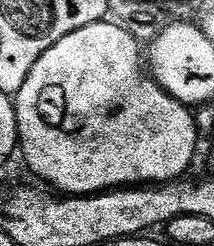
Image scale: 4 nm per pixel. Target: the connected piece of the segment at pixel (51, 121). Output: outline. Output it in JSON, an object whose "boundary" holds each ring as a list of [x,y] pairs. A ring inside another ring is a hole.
{"boundary":[[[103,21],[84,25],[84,29],[76,29],[76,33],[68,33],[28,73],[28,81],[24,81],[24,89],[16,96],[16,110],[18,112],[18,142],[20,155],[26,158],[30,171],[39,175],[46,183],[55,187],[55,192],[66,197],[75,195],[96,195],[103,191],[125,189],[135,185],[157,185],[160,183],[173,183],[181,180],[182,175],[194,163],[194,154],[198,151],[198,127],[194,124],[191,108],[185,107],[180,101],[176,101],[169,93],[153,79],[144,66],[144,51],[138,40],[130,33],[122,23],[118,21]]]}

